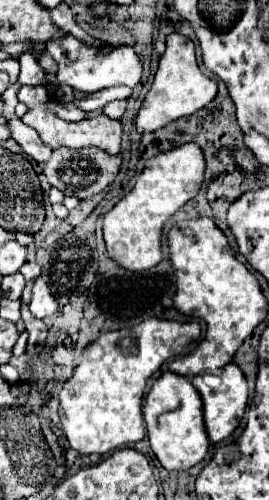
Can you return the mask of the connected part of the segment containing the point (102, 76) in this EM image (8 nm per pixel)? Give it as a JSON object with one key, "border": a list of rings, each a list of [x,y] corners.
{"border":[[[66,35],[64,39],[48,41],[46,51],[52,55],[52,59],[58,65],[58,73],[56,73],[58,81],[82,93],[94,93],[112,85],[134,87],[142,75],[142,63],[130,45],[118,45],[112,51],[104,53],[100,47],[90,47],[84,41],[72,35]]]}

